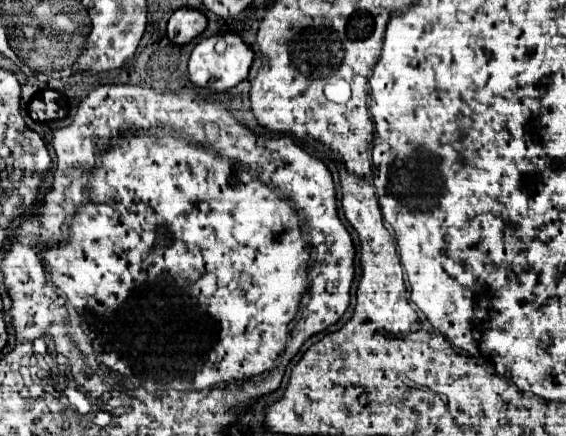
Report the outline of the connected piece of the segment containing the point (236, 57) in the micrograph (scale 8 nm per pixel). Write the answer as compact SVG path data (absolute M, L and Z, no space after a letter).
M216 35L202 39L192 55L190 55L190 63L188 63L188 71L190 71L190 81L198 87L204 89L212 89L212 91L226 91L234 85L238 85L240 81L244 81L248 77L250 65L254 61L254 51L238 37L238 35L226 35L226 51L224 53L216 53L214 51L214 43L216 43Z

